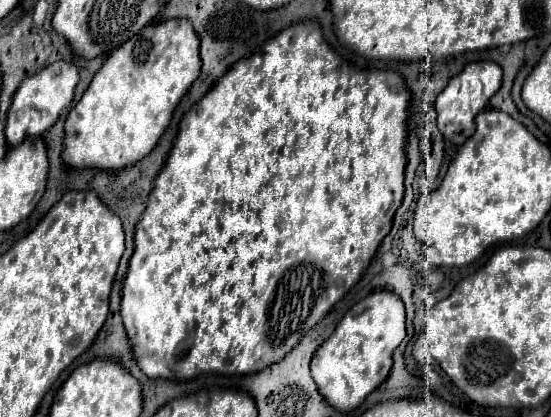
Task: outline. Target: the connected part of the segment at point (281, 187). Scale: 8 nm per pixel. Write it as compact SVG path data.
M298 22L288 26L286 30L282 30L278 36L270 38L262 50L254 52L252 56L238 60L218 82L216 86L188 112L184 114L182 122L180 122L180 132L174 140L174 146L170 150L170 156L164 164L164 168L160 170L158 178L154 180L154 188L148 196L148 204L146 210L140 218L140 222L136 224L136 236L134 236L134 254L130 258L128 264L128 272L124 278L124 288L122 288L122 320L126 326L126 334L128 334L128 342L132 346L134 358L140 366L140 370L150 376L150 378L166 378L166 380L190 380L196 378L198 374L208 374L208 372L218 372L218 374L252 374L252 372L260 372L276 362L280 362L300 340L302 336L316 326L328 312L330 308L362 278L364 270L368 268L370 260L374 258L380 242L384 240L384 236L390 232L392 228L392 218L394 212L398 210L398 206L402 204L402 196L404 196L404 166L406 166L406 154L404 154L404 142L406 142L406 118L408 118L408 100L410 100L410 92L404 84L404 78L392 70L362 70L356 69L350 64L344 64L342 58L338 54L332 52L332 48L324 42L322 38L322 30L316 22Z

